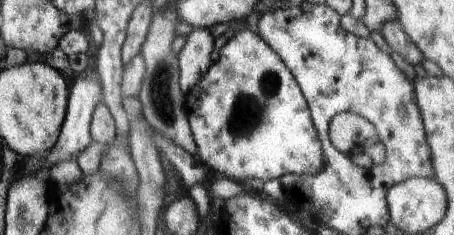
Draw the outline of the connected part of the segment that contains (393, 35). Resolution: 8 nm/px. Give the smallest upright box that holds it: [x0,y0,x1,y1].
[380,20,425,67]

